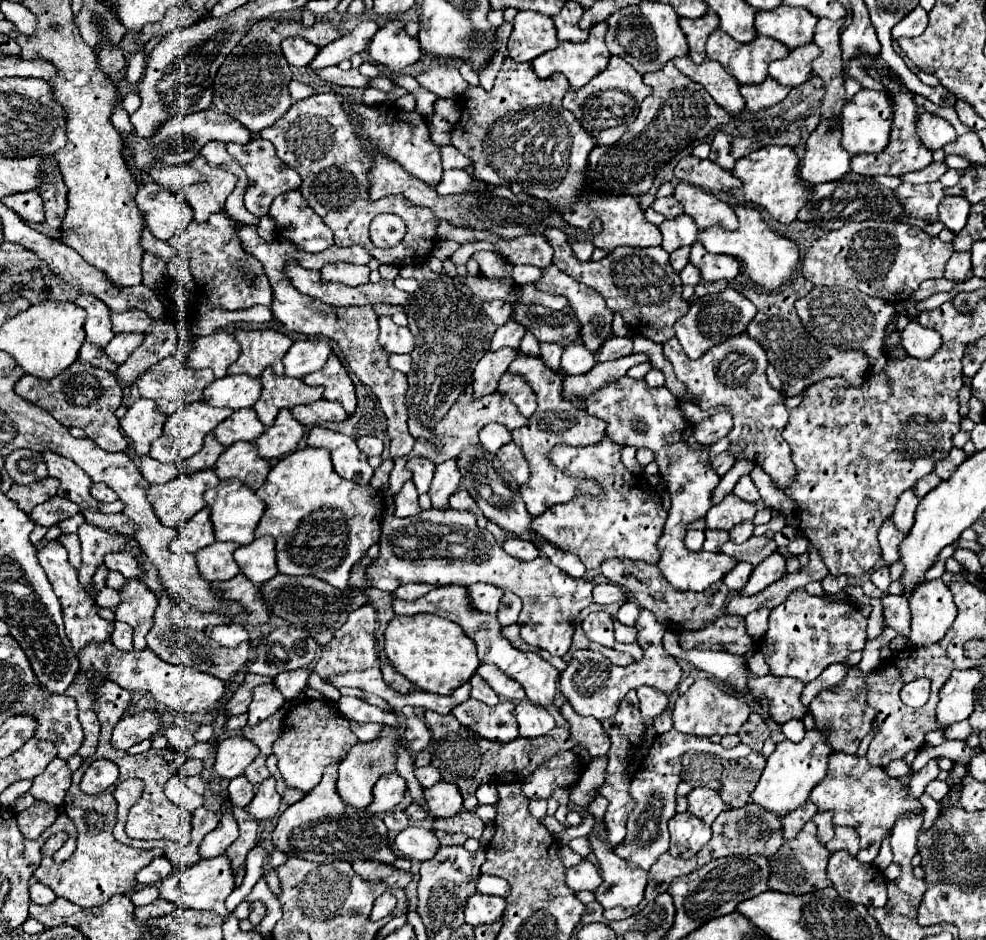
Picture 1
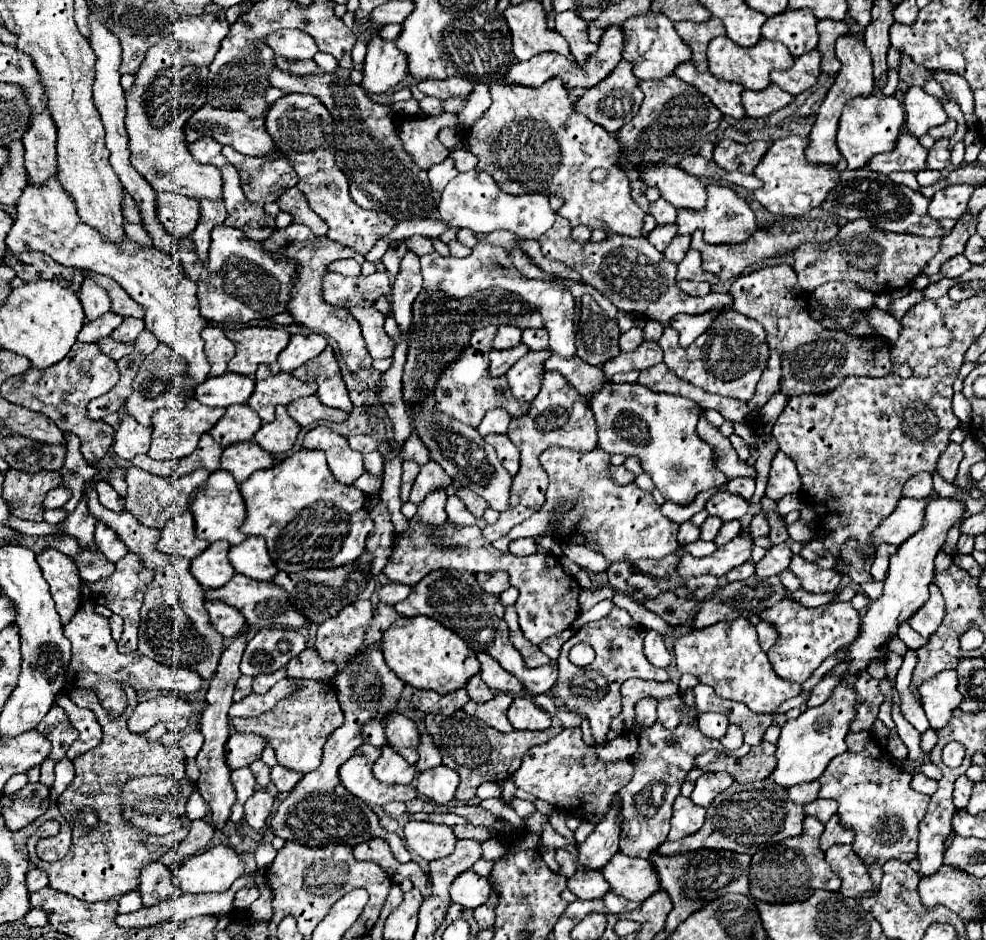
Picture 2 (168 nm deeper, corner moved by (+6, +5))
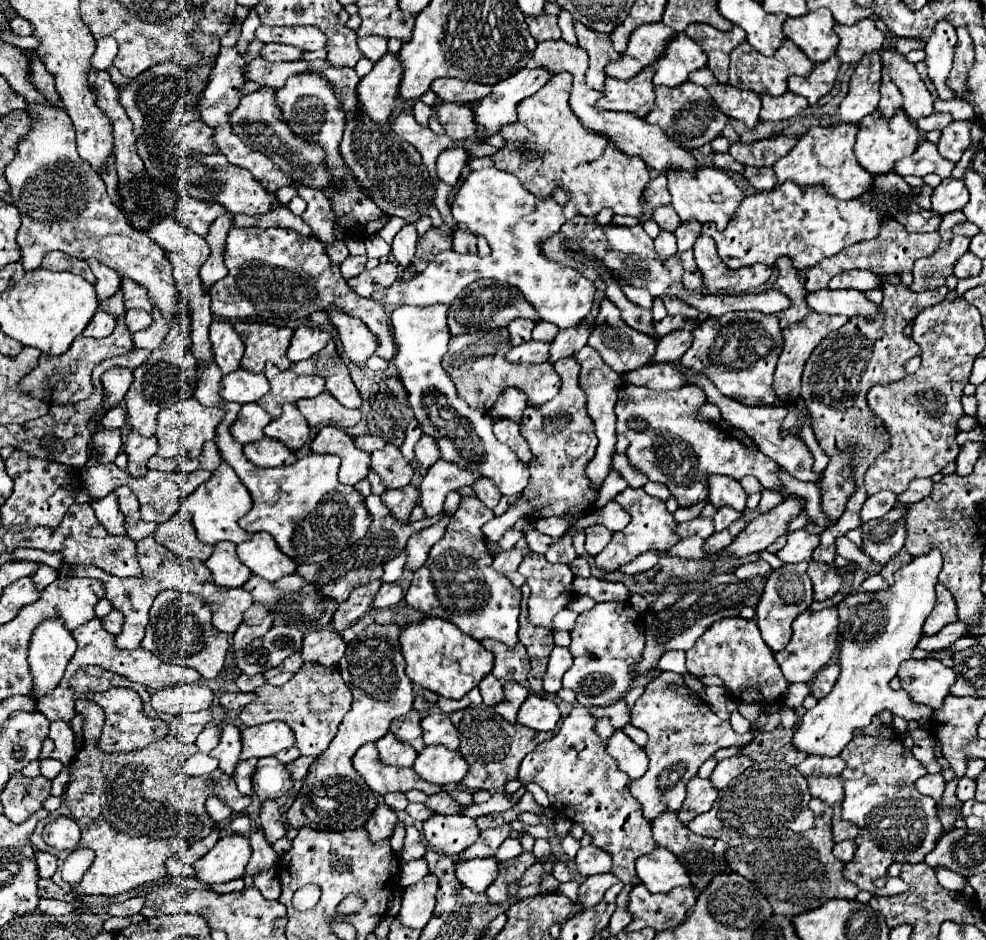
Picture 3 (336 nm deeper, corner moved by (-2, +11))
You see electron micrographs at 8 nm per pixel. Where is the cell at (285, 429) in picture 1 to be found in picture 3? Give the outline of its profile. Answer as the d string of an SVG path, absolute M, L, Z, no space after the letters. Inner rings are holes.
M286 403L282 409L284 413L278 419L272 419L270 425L264 427L264 433L266 437L282 441L288 449L296 451L308 441L310 427L294 403Z

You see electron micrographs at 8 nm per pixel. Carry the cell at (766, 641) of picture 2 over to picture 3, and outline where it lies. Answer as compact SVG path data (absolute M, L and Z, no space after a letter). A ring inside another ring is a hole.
M794 563L794 565L784 565L778 571L772 571L766 581L764 595L760 597L760 613L758 613L758 627L762 631L762 639L766 645L776 653L784 649L792 637L792 623L786 623L786 619L794 619L798 613L808 609L814 601L814 589L812 581L806 575L806 565L804 563Z

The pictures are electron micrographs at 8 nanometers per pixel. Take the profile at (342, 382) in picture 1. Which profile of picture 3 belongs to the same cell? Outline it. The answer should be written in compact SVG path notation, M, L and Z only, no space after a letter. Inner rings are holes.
M328 341L328 345L308 361L300 361L292 365L292 371L296 375L320 375L326 381L326 389L340 401L344 407L356 409L362 405L362 399L358 395L358 389L354 387L348 367L340 359L334 341Z

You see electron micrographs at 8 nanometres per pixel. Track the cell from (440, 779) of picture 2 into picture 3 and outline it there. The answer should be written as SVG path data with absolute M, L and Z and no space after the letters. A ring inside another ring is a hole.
M442 745L424 747L412 767L424 781L434 785L456 785L468 773L468 765L458 751L448 751Z

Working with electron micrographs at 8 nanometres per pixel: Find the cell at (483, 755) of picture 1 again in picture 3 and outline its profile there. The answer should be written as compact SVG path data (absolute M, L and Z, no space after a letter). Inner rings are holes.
M476 705L476 707L466 707L460 711L450 713L452 723L458 727L460 731L460 753L462 757L468 761L468 775L462 779L462 785L468 787L470 791L496 791L500 789L506 781L514 779L520 767L520 761L526 757L526 753L530 753L538 743L550 739L554 733L546 731L534 731L528 729L520 723L508 723L504 721L492 707Z

